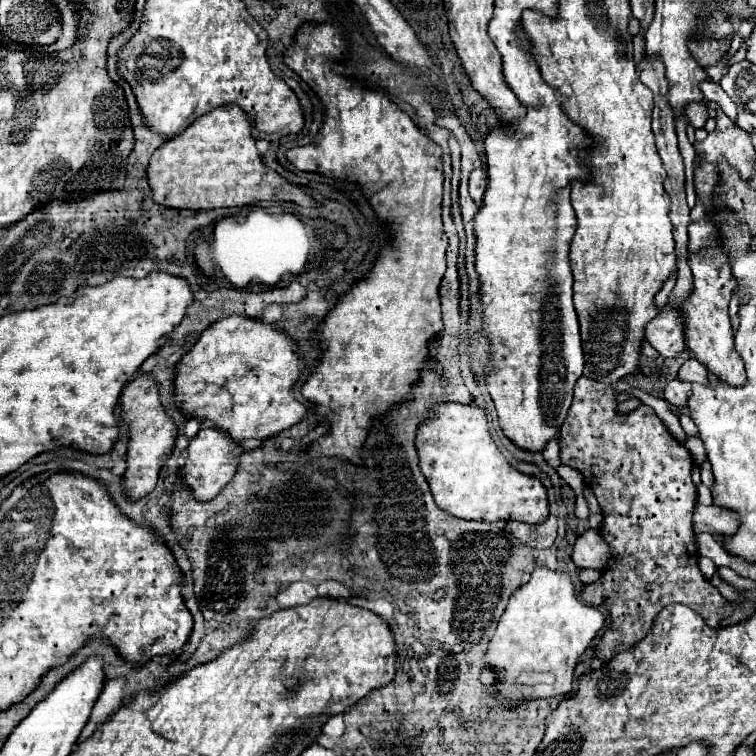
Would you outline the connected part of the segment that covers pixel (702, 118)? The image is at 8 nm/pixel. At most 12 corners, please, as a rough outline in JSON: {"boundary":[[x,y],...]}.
{"boundary":[[705,101],[688,105],[690,123],[698,129],[708,119]]}

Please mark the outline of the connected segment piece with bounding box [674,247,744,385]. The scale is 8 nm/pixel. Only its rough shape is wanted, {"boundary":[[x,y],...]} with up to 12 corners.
{"boundary":[[724,247],[690,253],[694,289],[674,307],[686,345],[742,385],[728,303],[736,289]]}

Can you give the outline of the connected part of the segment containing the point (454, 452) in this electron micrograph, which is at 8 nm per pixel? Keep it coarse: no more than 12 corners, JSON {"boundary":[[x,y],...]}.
{"boundary":[[436,403],[420,471],[460,519],[548,519],[548,489],[504,459],[480,407]]}

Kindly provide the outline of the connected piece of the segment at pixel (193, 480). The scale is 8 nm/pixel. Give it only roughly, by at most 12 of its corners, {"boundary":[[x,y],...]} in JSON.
{"boundary":[[218,427],[190,441],[182,479],[198,501],[238,469],[238,443]]}

